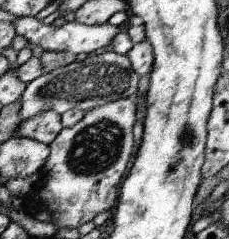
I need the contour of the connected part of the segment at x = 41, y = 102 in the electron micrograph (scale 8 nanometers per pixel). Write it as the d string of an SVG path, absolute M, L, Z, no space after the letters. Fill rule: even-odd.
M117 52L88 55L82 61L75 61L47 74L41 74L26 84L25 91L20 97L20 117L26 120L45 110L56 110L60 115L73 108L88 112L94 107L118 99L135 98L139 78L140 75L135 73L126 55Z

